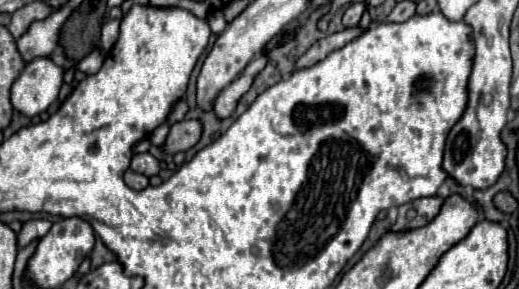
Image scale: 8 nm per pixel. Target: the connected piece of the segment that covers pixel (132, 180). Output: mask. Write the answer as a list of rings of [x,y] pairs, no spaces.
[[[128,169],[126,173],[124,173],[124,183],[128,185],[128,187],[132,187],[132,189],[144,189],[144,187],[148,187],[148,179],[144,177],[144,175],[140,175],[140,173],[134,173],[132,169]]]

